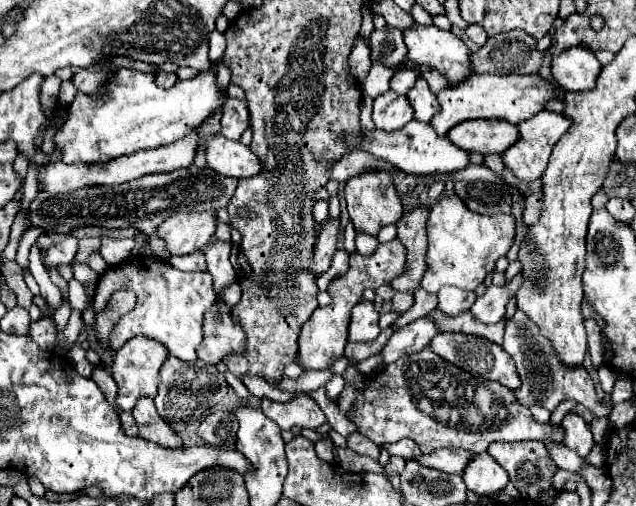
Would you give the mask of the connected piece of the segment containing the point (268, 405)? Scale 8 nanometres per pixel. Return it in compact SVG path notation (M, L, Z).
M301 394L291 401L282 403L261 399L261 411L273 419L279 429L291 429L291 427L309 427L317 429L319 425L327 423L327 417L318 404L307 394Z

